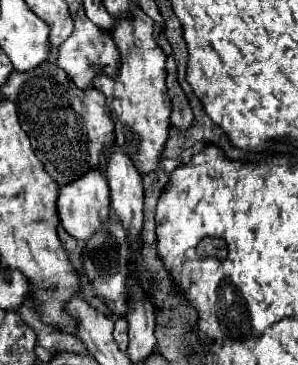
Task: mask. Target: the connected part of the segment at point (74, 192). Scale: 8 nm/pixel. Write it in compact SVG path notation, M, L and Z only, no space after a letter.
M93 169L87 175L83 175L81 179L65 185L59 191L59 201L57 201L57 209L59 209L59 217L61 217L61 225L65 227L65 231L75 237L77 241L87 241L93 231L97 233L97 229L109 219L109 211L111 211L111 201L109 201L109 185L105 181L103 171Z

